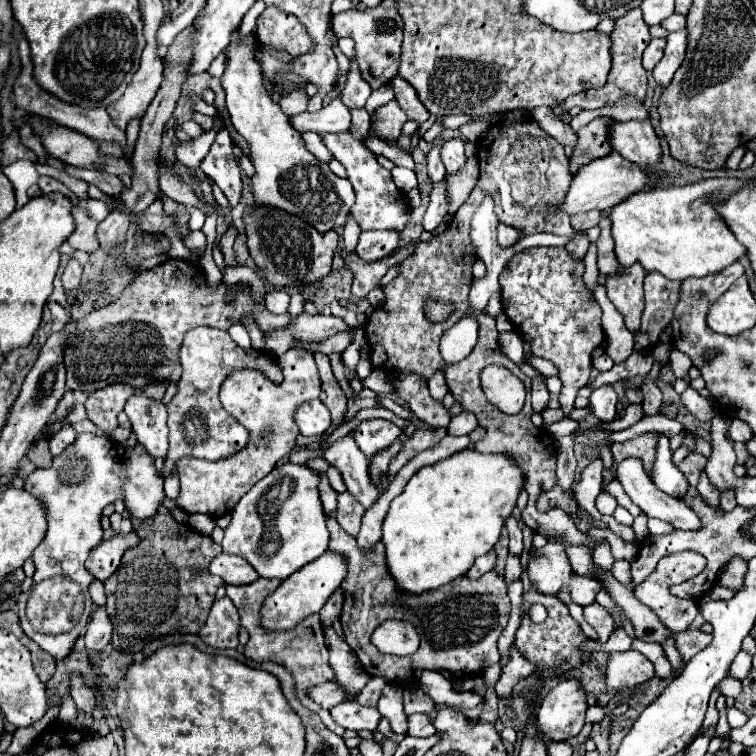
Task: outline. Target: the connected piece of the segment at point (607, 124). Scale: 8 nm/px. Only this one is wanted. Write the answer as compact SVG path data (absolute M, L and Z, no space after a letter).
M599 116L577 132L579 142L573 148L573 156L569 160L573 174L575 174L575 168L579 168L579 164L587 164L587 162L607 156L611 152L611 144L609 144L609 130L613 126L611 122L613 122L613 118Z

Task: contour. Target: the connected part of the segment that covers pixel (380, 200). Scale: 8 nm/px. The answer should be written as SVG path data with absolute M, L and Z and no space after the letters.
M344 133L344 136L337 137L333 134L321 136L329 152L335 160L339 160L347 170L347 180L351 182L355 192L355 204L351 208L351 216L363 230L377 230L377 228L389 228L389 230L403 230L403 226L409 220L409 206L407 200L403 202L403 194L397 190L391 172L379 166L373 152L369 152L357 138L351 133Z

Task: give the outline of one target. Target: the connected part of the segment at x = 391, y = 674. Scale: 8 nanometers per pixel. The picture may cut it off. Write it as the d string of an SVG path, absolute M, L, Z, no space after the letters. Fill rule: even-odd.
M327 516L327 528L331 532L329 550L341 552L349 560L349 574L341 584L341 588L345 590L341 624L345 642L353 648L365 672L369 672L371 676L383 676L391 684L411 686L417 684L421 670L439 670L447 674L451 682L457 682L467 674L485 670L501 658L497 650L497 638L505 630L509 618L509 596L501 576L497 576L495 572L487 572L479 580L459 576L451 580L451 584L445 584L443 588L431 592L399 592L397 582L387 570L385 546L381 542L377 542L371 552L363 554L359 552L355 538L349 536L335 518ZM385 620L405 620L415 624L421 636L421 646L409 658L411 664L397 664L393 656L381 654L371 644L369 638L373 630Z

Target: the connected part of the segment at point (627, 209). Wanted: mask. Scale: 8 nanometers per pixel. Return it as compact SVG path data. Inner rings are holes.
M709 178L701 180L697 184L687 186L671 186L671 188L655 188L647 192L635 192L621 204L617 204L611 210L611 234L615 240L615 256L621 266L631 266L635 260L643 264L647 272L657 270L669 280L685 280L689 276L707 276L717 274L729 264L737 262L741 256L747 254L747 248L735 238L735 234L729 230L729 226L723 222L723 218L717 212L717 206L727 202L729 196L739 192L745 186L745 180L739 178ZM705 198L705 204L699 208L691 208L691 202Z

